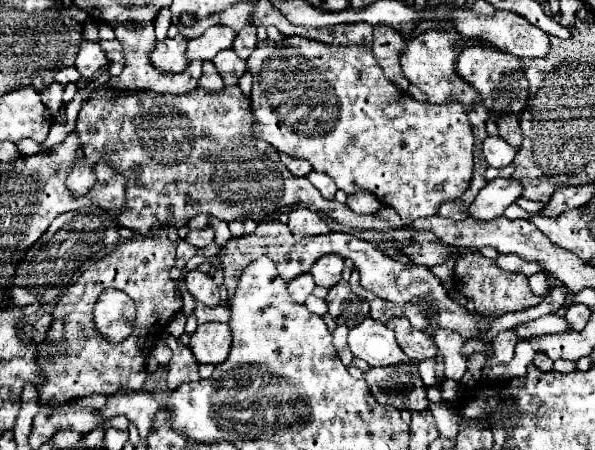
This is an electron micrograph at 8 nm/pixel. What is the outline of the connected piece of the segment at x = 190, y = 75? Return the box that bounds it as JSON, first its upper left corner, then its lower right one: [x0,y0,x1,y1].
[105,22,203,94]

